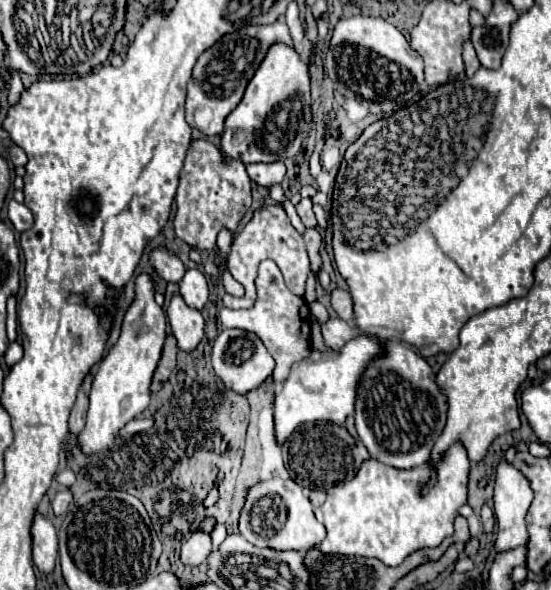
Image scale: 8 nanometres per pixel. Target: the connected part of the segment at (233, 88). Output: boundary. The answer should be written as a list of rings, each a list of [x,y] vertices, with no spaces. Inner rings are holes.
[[[275,21],[271,25],[247,25],[235,33],[223,35],[215,45],[211,45],[193,67],[193,79],[187,85],[187,123],[199,129],[203,135],[221,135],[225,117],[239,105],[251,75],[259,69],[267,47],[275,43],[293,45],[291,33],[285,21]]]

